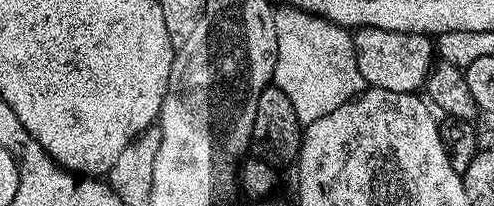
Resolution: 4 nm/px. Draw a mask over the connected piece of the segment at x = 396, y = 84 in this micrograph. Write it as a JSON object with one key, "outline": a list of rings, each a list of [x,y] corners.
{"outline":[[[363,28],[353,35],[356,63],[368,86],[402,94],[418,92],[425,84],[435,61],[434,42],[422,33]]]}

